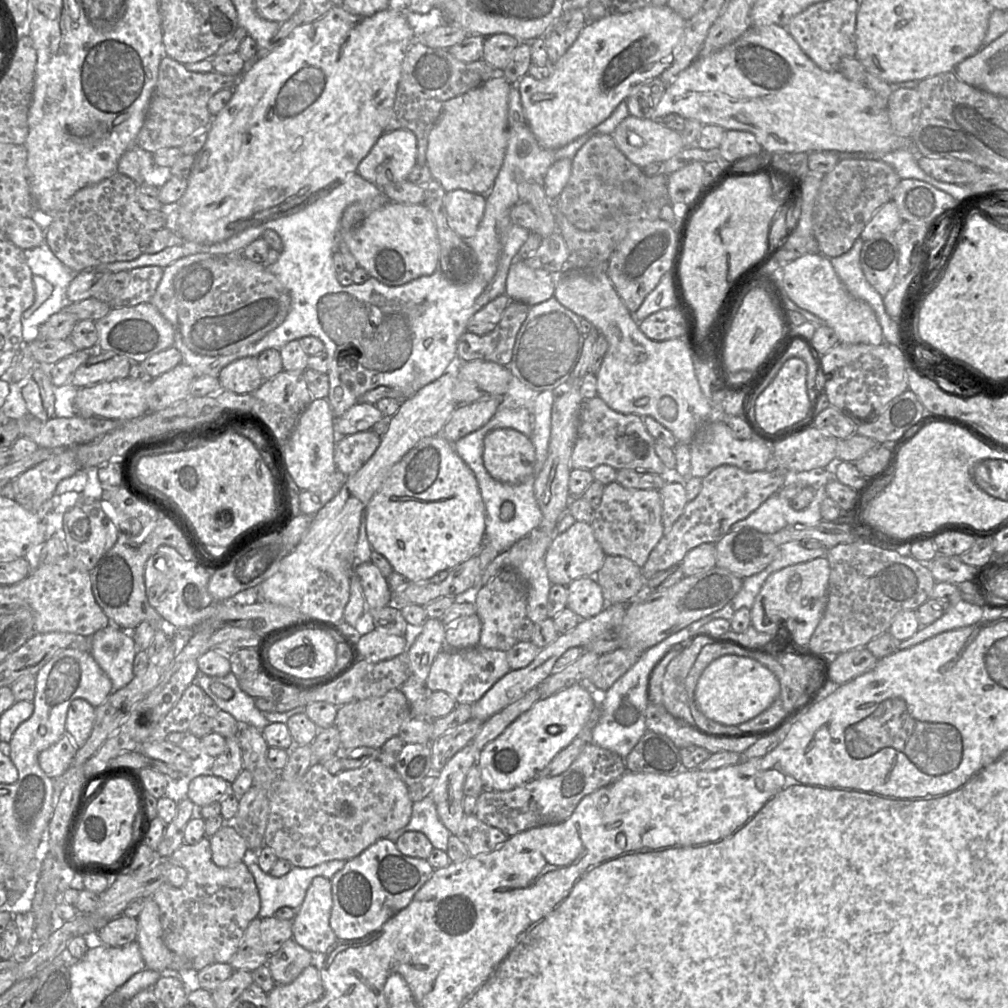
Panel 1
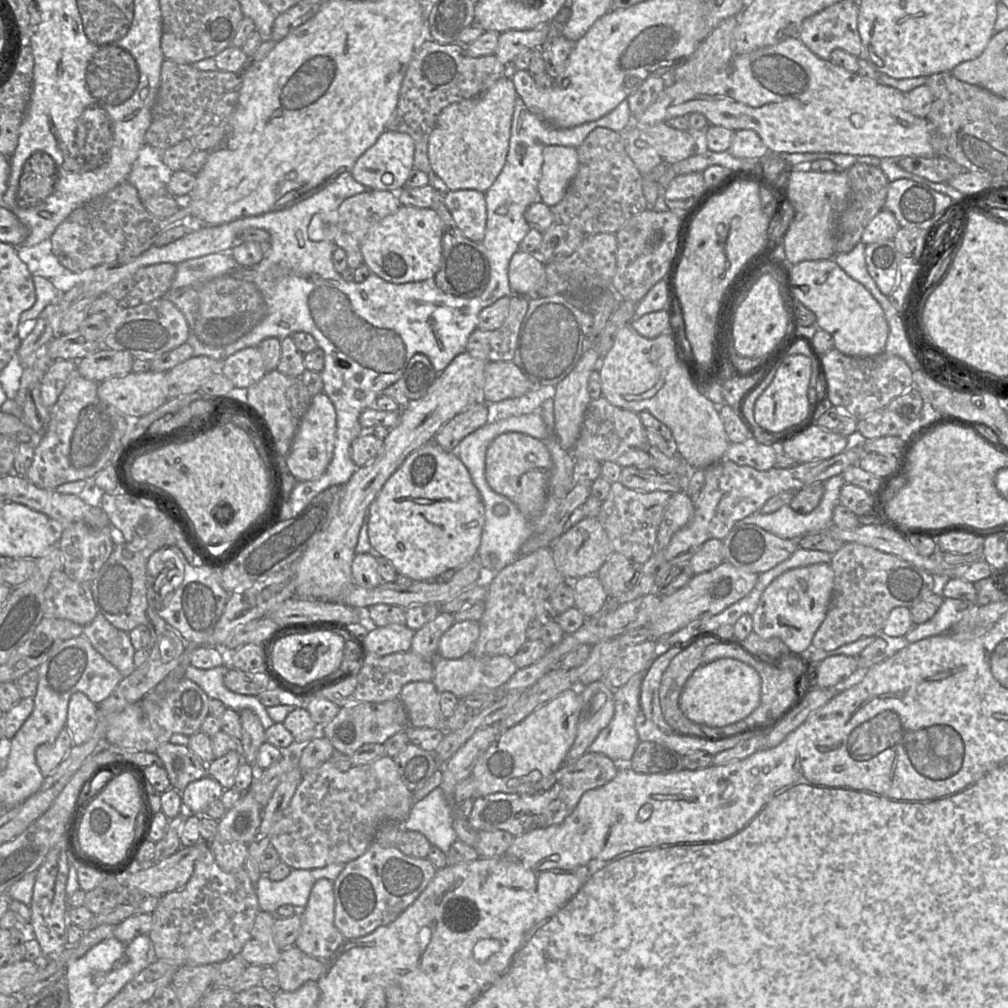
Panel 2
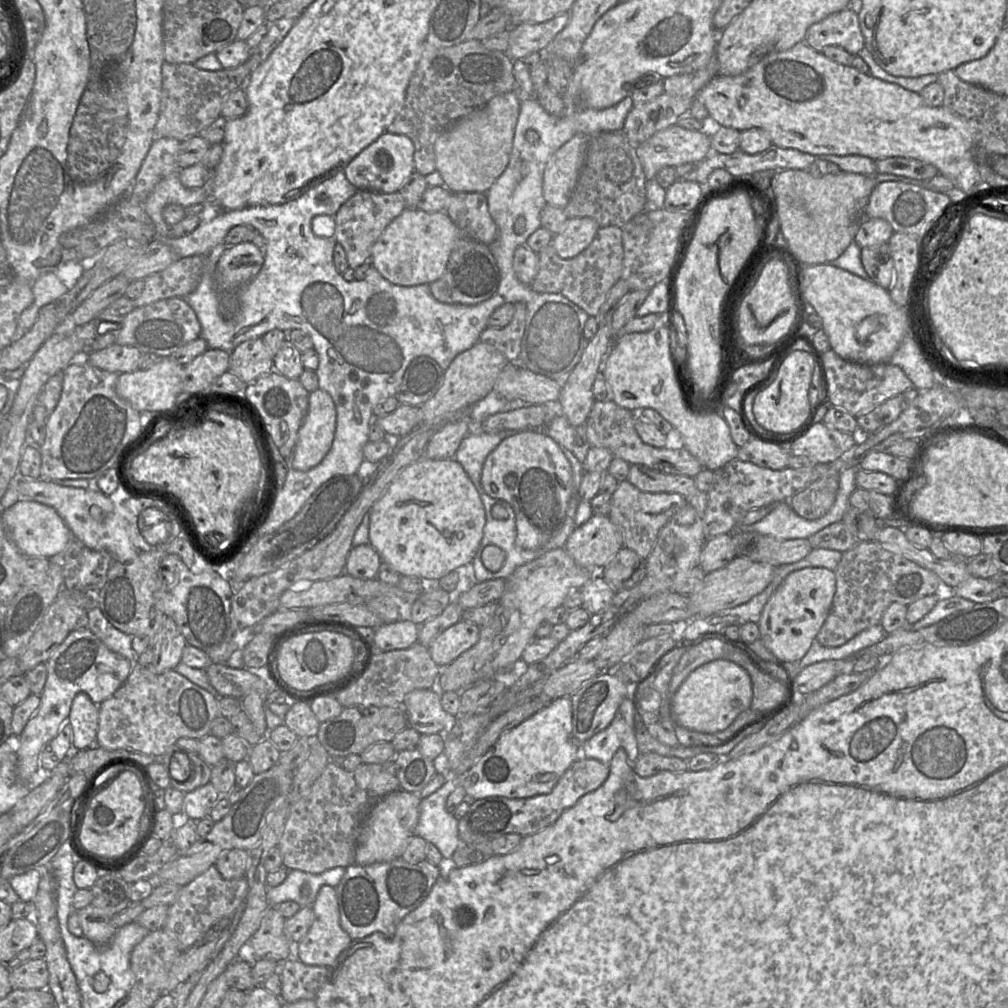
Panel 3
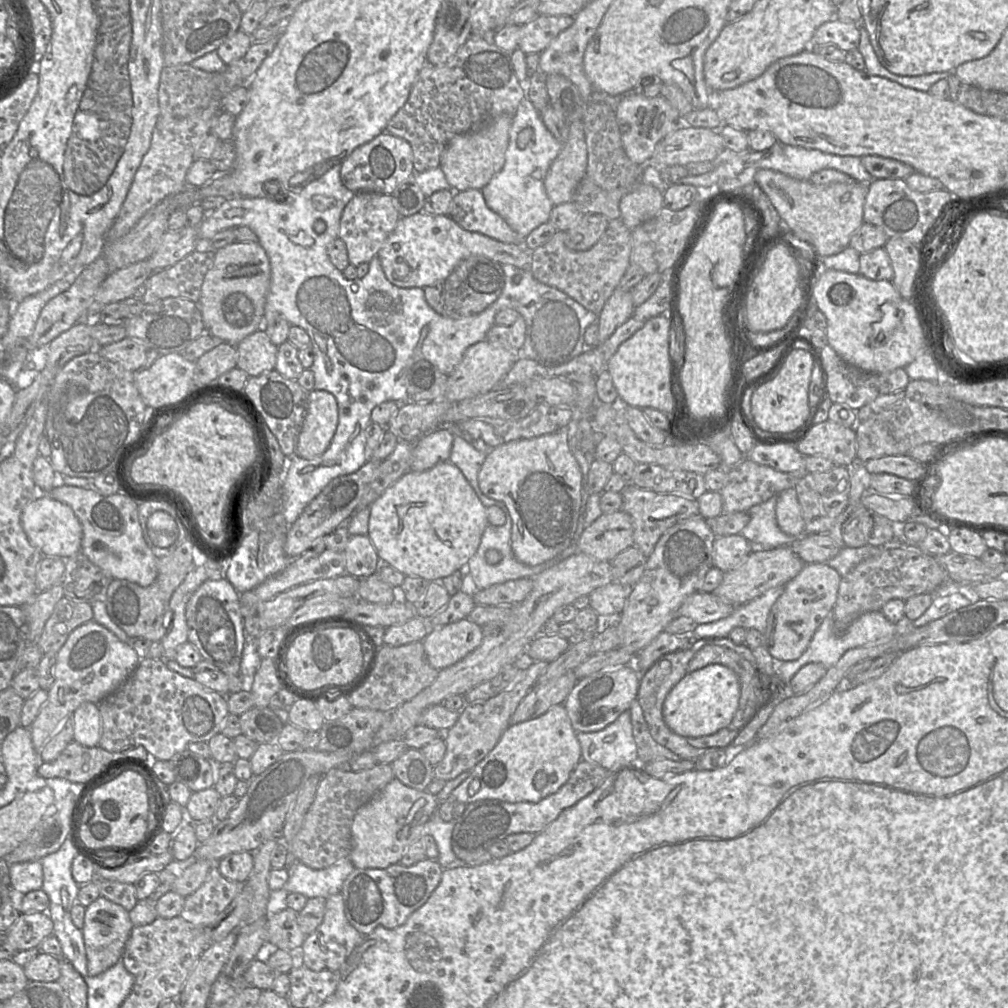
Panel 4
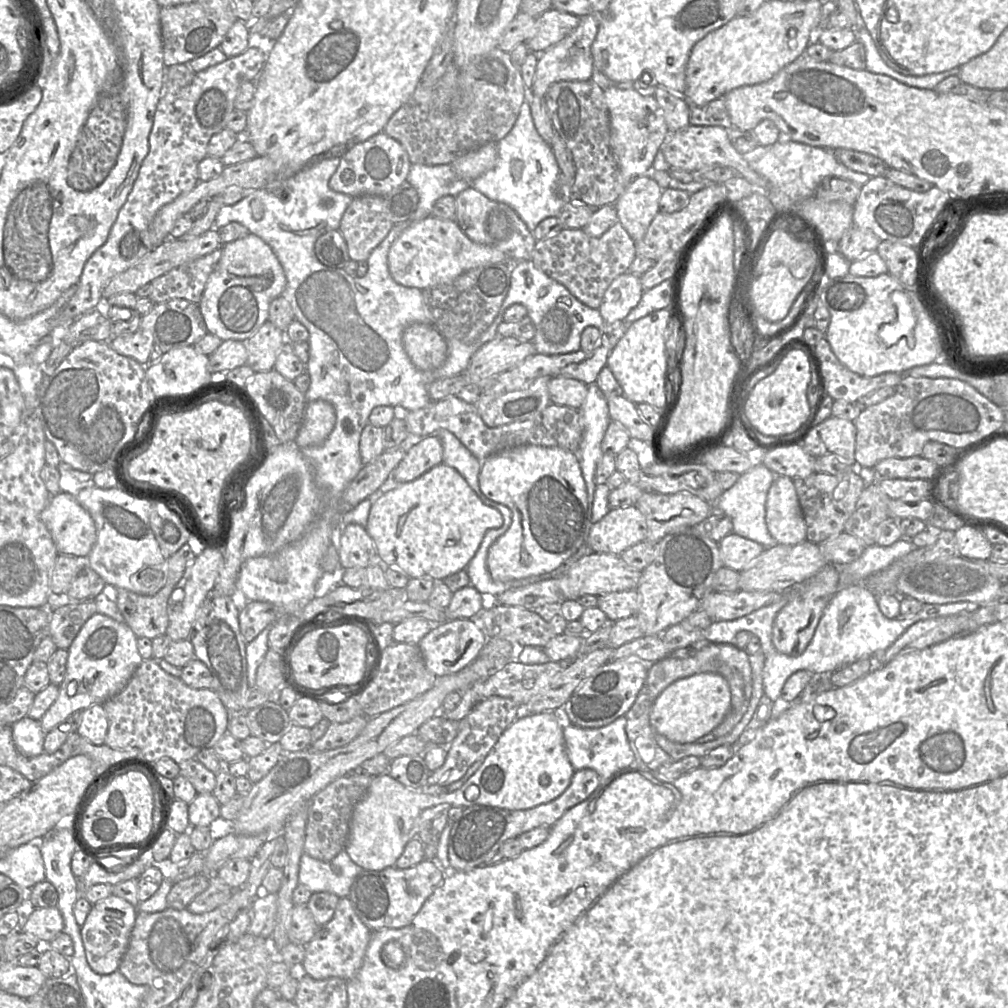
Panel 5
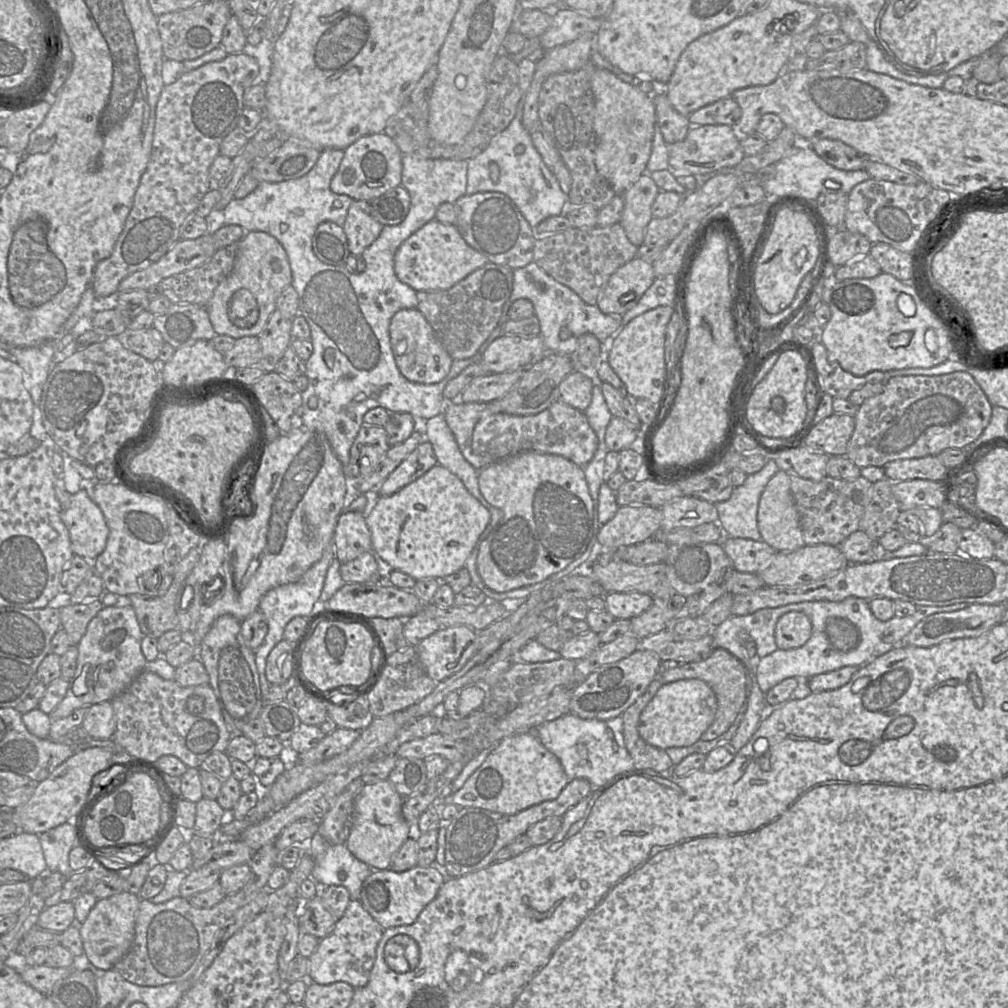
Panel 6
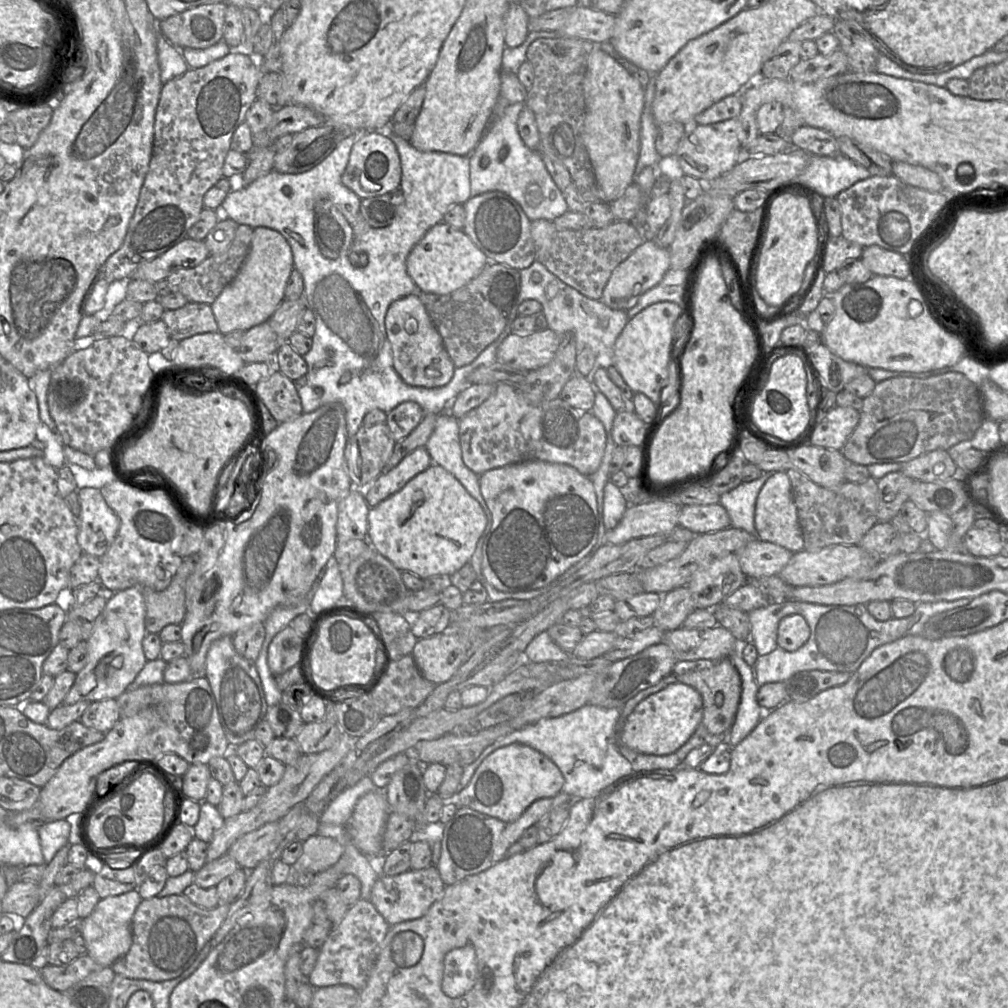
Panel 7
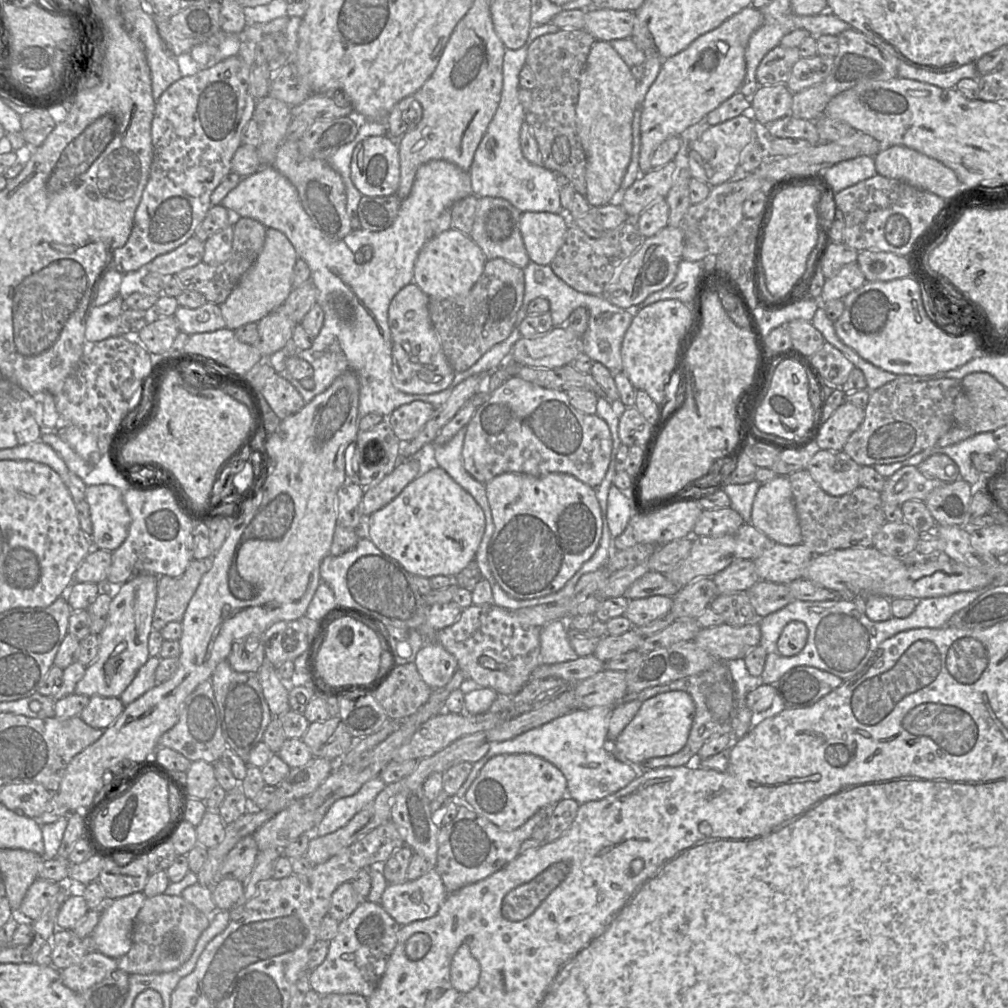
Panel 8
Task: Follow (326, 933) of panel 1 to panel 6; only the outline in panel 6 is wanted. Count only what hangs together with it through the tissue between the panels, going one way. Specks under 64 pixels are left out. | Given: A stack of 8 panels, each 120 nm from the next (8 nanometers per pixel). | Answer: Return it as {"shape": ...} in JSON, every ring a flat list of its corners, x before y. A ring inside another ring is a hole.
{"shape":[[359,900,349,902,342,917,335,923,332,932,319,941,309,957,309,983,328,985,342,981,354,989,367,984,376,958,376,948,384,929,364,909]]}

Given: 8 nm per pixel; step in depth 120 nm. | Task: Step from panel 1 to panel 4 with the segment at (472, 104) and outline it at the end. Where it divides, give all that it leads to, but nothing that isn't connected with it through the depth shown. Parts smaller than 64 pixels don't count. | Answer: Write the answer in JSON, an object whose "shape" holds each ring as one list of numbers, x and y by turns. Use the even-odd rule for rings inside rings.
{"shape":[[503,114,483,124,469,133,453,137,444,149,440,168,454,191,468,189,481,190,505,164,505,154,509,144,509,130,513,116]]}

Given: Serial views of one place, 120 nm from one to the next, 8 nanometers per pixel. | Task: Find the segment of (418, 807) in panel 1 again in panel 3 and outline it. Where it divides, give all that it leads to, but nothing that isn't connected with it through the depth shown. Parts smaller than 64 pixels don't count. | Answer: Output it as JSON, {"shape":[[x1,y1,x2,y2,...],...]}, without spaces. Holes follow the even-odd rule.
{"shape":[[449,775,442,787,420,802,420,815,414,835,434,844,445,859,452,858,461,843,459,820,446,810,446,800,461,783,461,779]]}

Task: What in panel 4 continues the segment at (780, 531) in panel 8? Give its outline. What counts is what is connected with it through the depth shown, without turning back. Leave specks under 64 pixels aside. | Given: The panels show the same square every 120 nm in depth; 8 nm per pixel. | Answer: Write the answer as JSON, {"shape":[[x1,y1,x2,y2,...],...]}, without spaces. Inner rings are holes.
{"shape":[[795,488,786,489,778,494,776,519,780,530,787,535,803,536,807,534]]}

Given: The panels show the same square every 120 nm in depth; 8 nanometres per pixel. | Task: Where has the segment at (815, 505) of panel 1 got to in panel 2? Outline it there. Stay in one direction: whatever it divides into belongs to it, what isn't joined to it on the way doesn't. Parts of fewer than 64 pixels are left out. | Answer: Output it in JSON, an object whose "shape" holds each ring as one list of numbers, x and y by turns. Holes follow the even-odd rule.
{"shape":[[842,475,826,480,821,502,807,515,798,514,787,505,771,514,754,513,737,522,735,526,753,524,786,540,799,540,808,534,820,533,833,524,833,511,840,504,839,495,844,484]]}

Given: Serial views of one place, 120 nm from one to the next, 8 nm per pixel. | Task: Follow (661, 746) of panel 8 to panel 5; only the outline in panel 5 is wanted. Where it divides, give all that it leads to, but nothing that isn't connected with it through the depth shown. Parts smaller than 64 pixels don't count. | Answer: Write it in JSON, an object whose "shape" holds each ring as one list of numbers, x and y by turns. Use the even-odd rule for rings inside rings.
{"shape":[[699,673,676,680,655,699,649,720,657,734,678,743,692,743,717,727,730,709,727,680,718,673]]}

